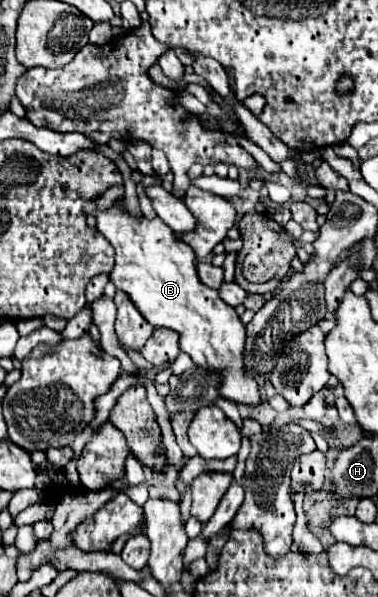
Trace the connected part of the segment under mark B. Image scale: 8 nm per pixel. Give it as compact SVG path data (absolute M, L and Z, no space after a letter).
M88 200L84 210L96 214L98 230L106 236L116 252L114 270L110 272L110 280L114 282L116 290L122 290L130 296L148 324L178 332L180 350L186 352L196 366L224 378L218 386L218 394L222 398L246 406L260 406L262 398L258 384L244 370L244 324L240 322L236 310L220 300L218 290L206 288L202 282L198 282L194 266L196 256L192 248L182 244L160 218L132 218L126 210L122 210L122 202L114 202L108 212L100 212L96 208L96 200Z

